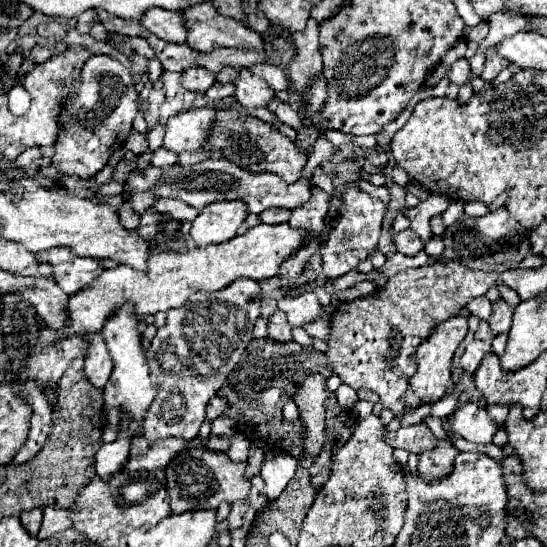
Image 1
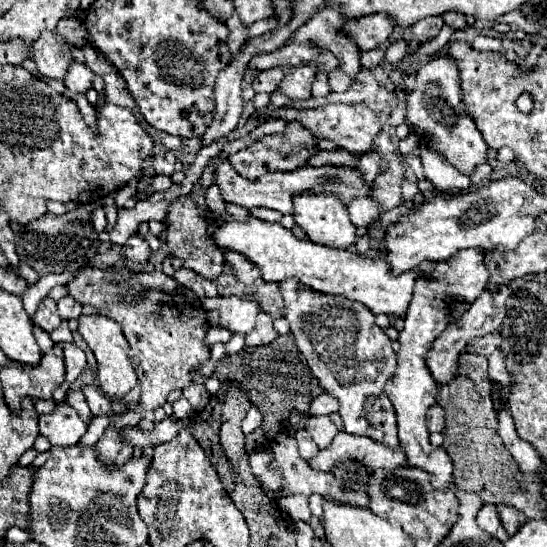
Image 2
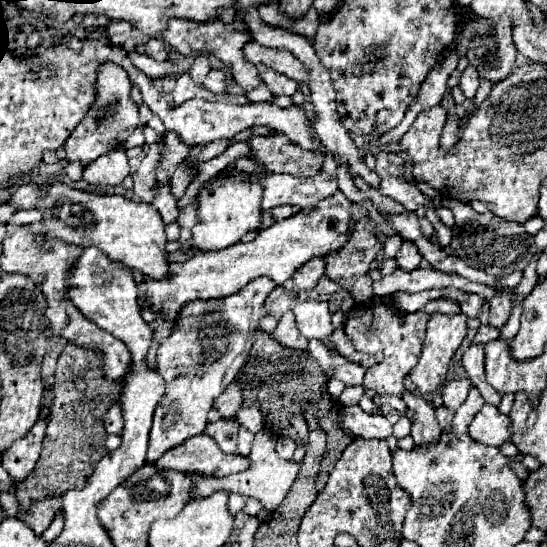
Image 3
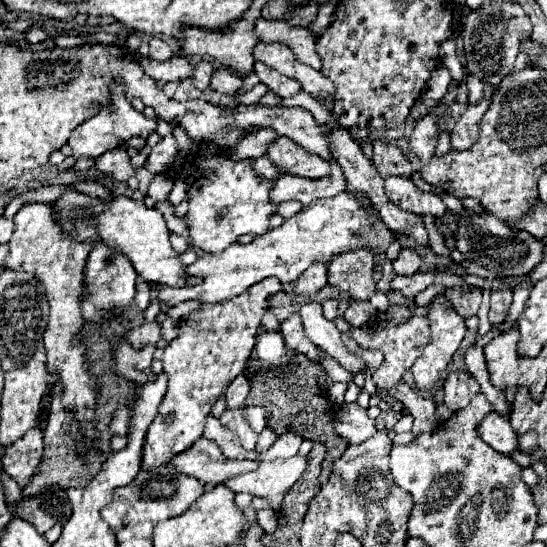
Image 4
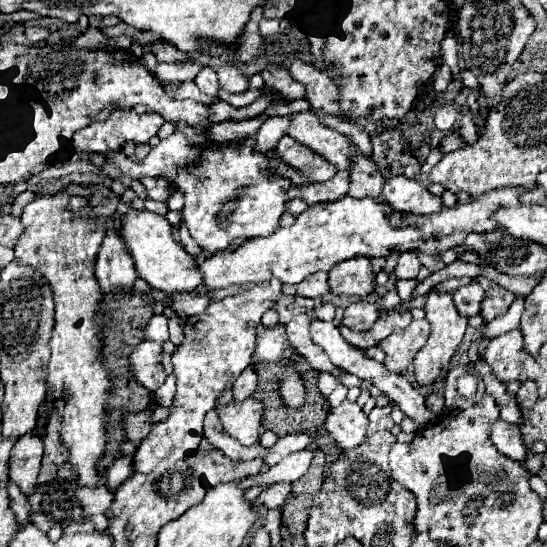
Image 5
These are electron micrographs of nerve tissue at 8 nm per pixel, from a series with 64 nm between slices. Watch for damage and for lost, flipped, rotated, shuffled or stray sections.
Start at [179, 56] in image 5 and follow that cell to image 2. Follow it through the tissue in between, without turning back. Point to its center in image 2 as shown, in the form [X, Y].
[397, 49]

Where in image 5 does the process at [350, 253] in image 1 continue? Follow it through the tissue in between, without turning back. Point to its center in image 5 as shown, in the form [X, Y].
[355, 278]

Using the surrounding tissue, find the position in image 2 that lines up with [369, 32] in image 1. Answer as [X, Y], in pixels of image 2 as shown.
[177, 32]

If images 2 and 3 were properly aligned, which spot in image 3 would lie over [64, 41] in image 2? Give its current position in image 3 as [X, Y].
[482, 41]

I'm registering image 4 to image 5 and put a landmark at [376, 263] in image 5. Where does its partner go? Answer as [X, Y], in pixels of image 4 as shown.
[376, 263]

